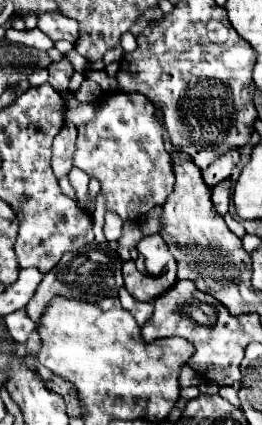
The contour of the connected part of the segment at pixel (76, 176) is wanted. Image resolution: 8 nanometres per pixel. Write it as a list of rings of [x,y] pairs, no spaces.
[[[72,167],[72,171],[68,173],[68,179],[70,179],[72,187],[76,189],[80,205],[84,207],[86,201],[88,201],[88,181],[90,181],[90,177],[86,177],[86,173],[82,173],[78,167]]]

